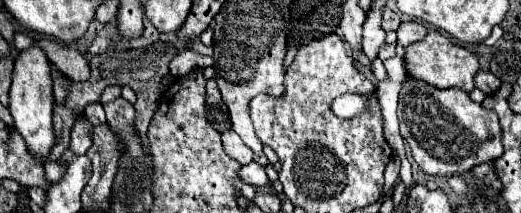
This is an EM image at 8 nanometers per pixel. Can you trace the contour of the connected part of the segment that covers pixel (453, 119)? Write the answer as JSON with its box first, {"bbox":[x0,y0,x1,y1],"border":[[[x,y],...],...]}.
{"bbox":[397,76,503,176],"border":[[[407,76],[401,84],[397,108],[401,136],[407,140],[411,154],[421,170],[433,176],[453,176],[469,172],[473,166],[491,162],[503,154],[501,126],[495,112],[475,104],[459,88],[439,90],[419,78]]]}

